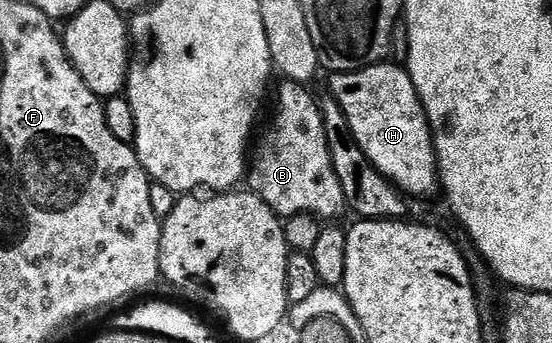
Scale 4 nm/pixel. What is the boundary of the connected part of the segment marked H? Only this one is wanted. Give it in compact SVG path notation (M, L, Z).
M388 65L368 66L348 74L333 73L330 94L346 112L350 132L354 132L354 140L366 152L370 164L409 199L428 198L441 189L432 126L407 69L403 65Z

